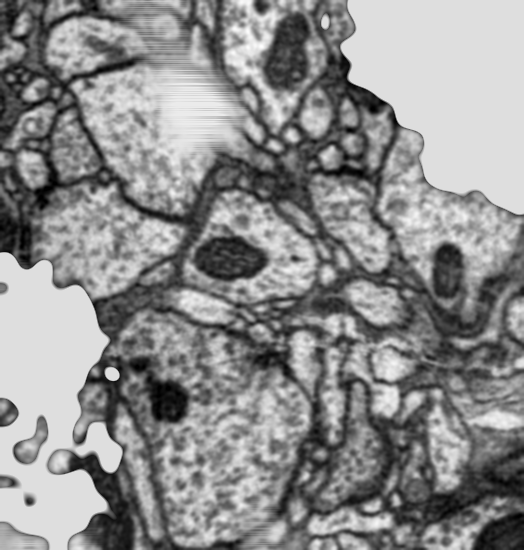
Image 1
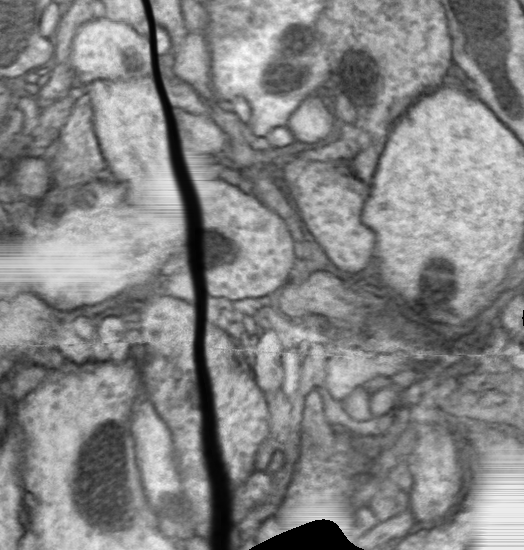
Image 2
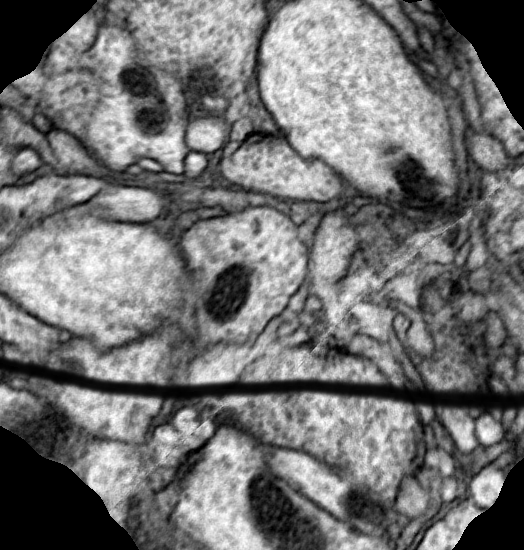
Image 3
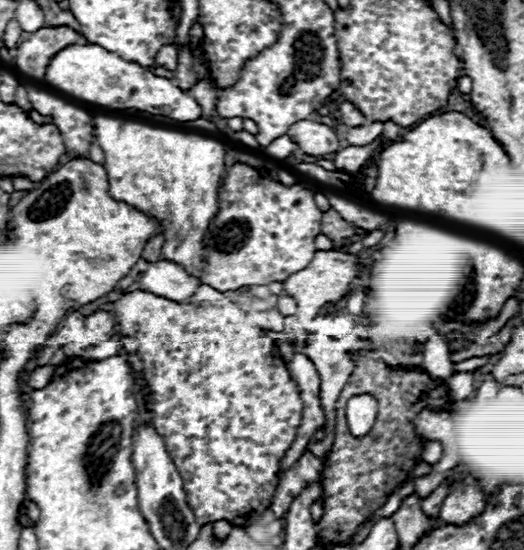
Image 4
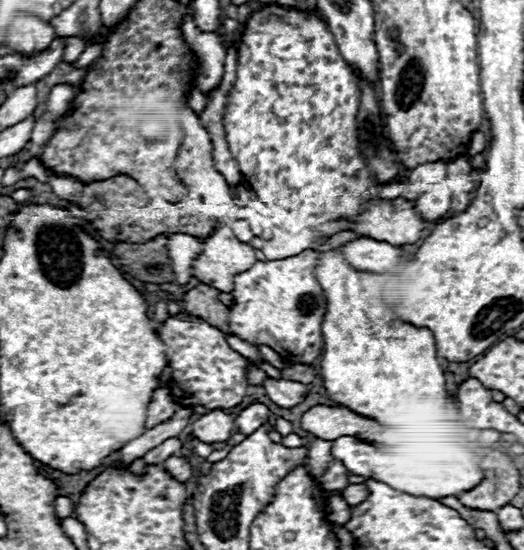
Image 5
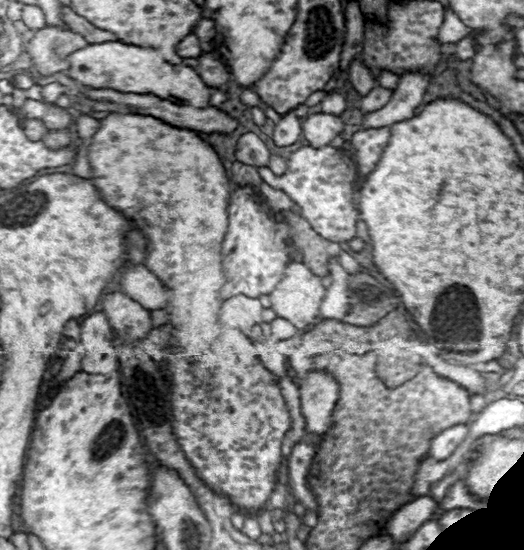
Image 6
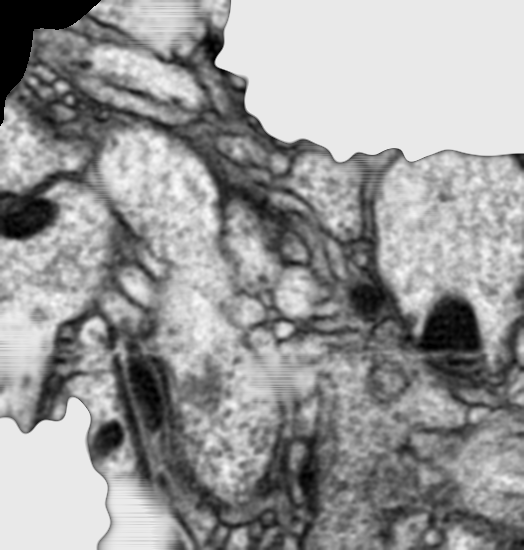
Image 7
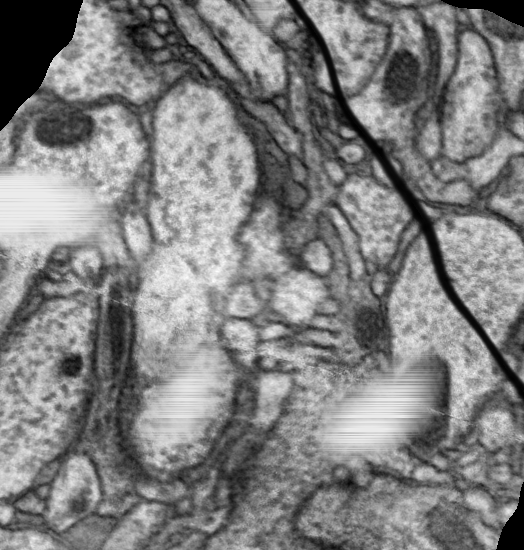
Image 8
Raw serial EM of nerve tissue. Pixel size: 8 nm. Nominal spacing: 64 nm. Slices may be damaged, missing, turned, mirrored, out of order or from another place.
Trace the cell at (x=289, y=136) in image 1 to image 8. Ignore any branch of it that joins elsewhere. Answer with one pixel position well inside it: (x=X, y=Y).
(x=352, y=154)

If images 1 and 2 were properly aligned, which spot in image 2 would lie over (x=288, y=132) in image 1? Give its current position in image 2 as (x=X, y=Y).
(x=281, y=133)

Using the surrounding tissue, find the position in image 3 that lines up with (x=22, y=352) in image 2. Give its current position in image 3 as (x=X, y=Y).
(x=137, y=493)

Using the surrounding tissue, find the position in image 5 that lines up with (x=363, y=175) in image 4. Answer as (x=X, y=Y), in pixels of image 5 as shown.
(x=166, y=405)

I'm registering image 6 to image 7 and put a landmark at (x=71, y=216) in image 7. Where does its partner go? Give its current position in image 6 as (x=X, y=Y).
(x=60, y=206)

